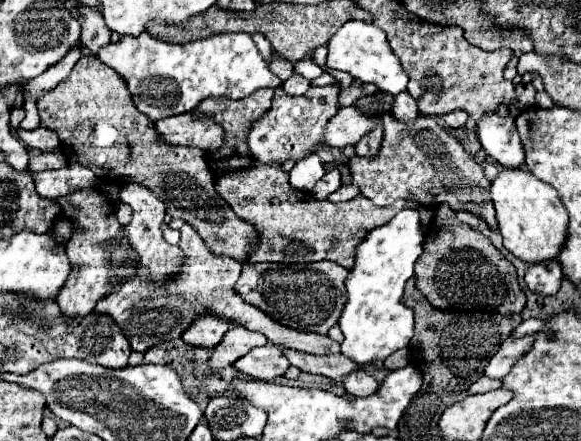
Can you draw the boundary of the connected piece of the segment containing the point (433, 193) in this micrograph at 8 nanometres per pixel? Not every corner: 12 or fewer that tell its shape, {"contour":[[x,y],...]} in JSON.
{"contour":[[391,111],[373,159],[347,161],[361,195],[449,203],[497,229],[481,165],[431,115]]}

